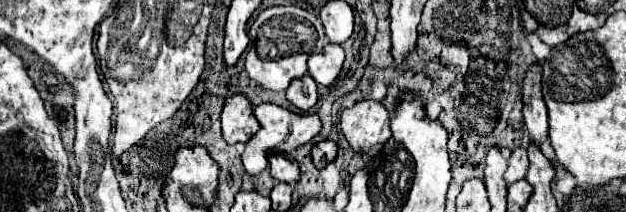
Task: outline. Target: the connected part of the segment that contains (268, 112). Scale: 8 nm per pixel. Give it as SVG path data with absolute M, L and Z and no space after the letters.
M263 103L253 109L261 129L245 143L245 151L241 155L245 171L249 175L259 175L267 167L267 159L271 153L291 153L293 149L301 147L309 139L313 139L321 131L321 119L315 113L295 113L291 109L273 105L273 103Z

